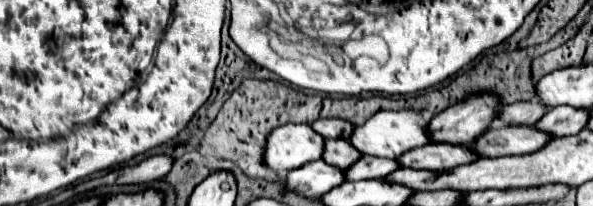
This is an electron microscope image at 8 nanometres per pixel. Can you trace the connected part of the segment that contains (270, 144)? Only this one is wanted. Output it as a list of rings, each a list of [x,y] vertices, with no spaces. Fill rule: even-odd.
[[[287,124],[275,128],[265,142],[263,162],[275,172],[291,172],[323,154],[323,136],[309,124]]]

